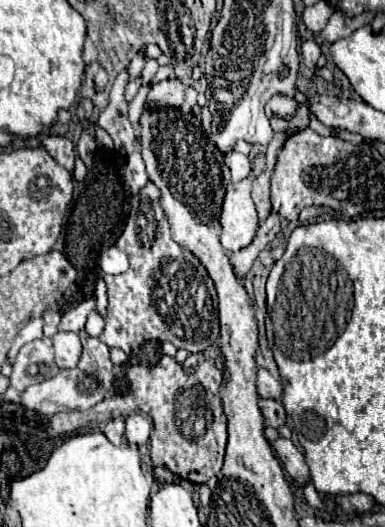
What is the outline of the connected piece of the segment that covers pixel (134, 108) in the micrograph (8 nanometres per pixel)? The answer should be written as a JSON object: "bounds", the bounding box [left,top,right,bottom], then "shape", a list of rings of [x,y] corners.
{"bounds":[129,83,151,125],"shape":[[[151,83],[141,85],[141,89],[139,89],[139,93],[135,95],[135,99],[129,103],[129,121],[133,121],[133,125],[137,125],[137,121],[139,121],[139,117],[141,117],[141,109],[145,107],[149,89],[151,89]]]}

